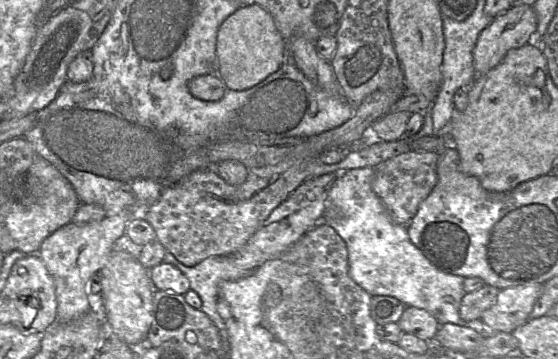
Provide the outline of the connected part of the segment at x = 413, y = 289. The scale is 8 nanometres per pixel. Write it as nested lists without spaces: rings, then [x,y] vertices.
[[[373,167],[337,170],[339,177],[332,183],[328,193],[329,206],[325,209],[326,225],[334,228],[347,245],[349,274],[371,296],[392,296],[406,306],[424,309],[431,313],[440,325],[453,323],[470,327],[479,333],[488,330],[481,320],[467,322],[459,315],[459,306],[466,292],[464,277],[444,273],[434,267],[410,240],[407,225],[395,222],[381,199],[372,190]]]

